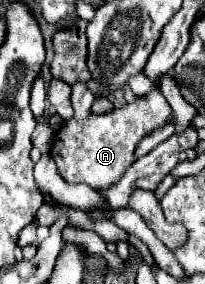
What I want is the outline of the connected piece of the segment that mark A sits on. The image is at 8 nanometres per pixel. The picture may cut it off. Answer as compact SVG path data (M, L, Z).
M75 84L71 92L71 102L75 114L73 118L63 122L59 132L55 132L51 156L55 158L59 172L67 182L85 182L97 190L111 188L111 184L115 184L115 180L119 180L119 176L123 176L123 172L127 172L127 168L135 164L137 144L155 128L171 122L171 106L159 90L109 114L93 114L91 90L85 84Z

